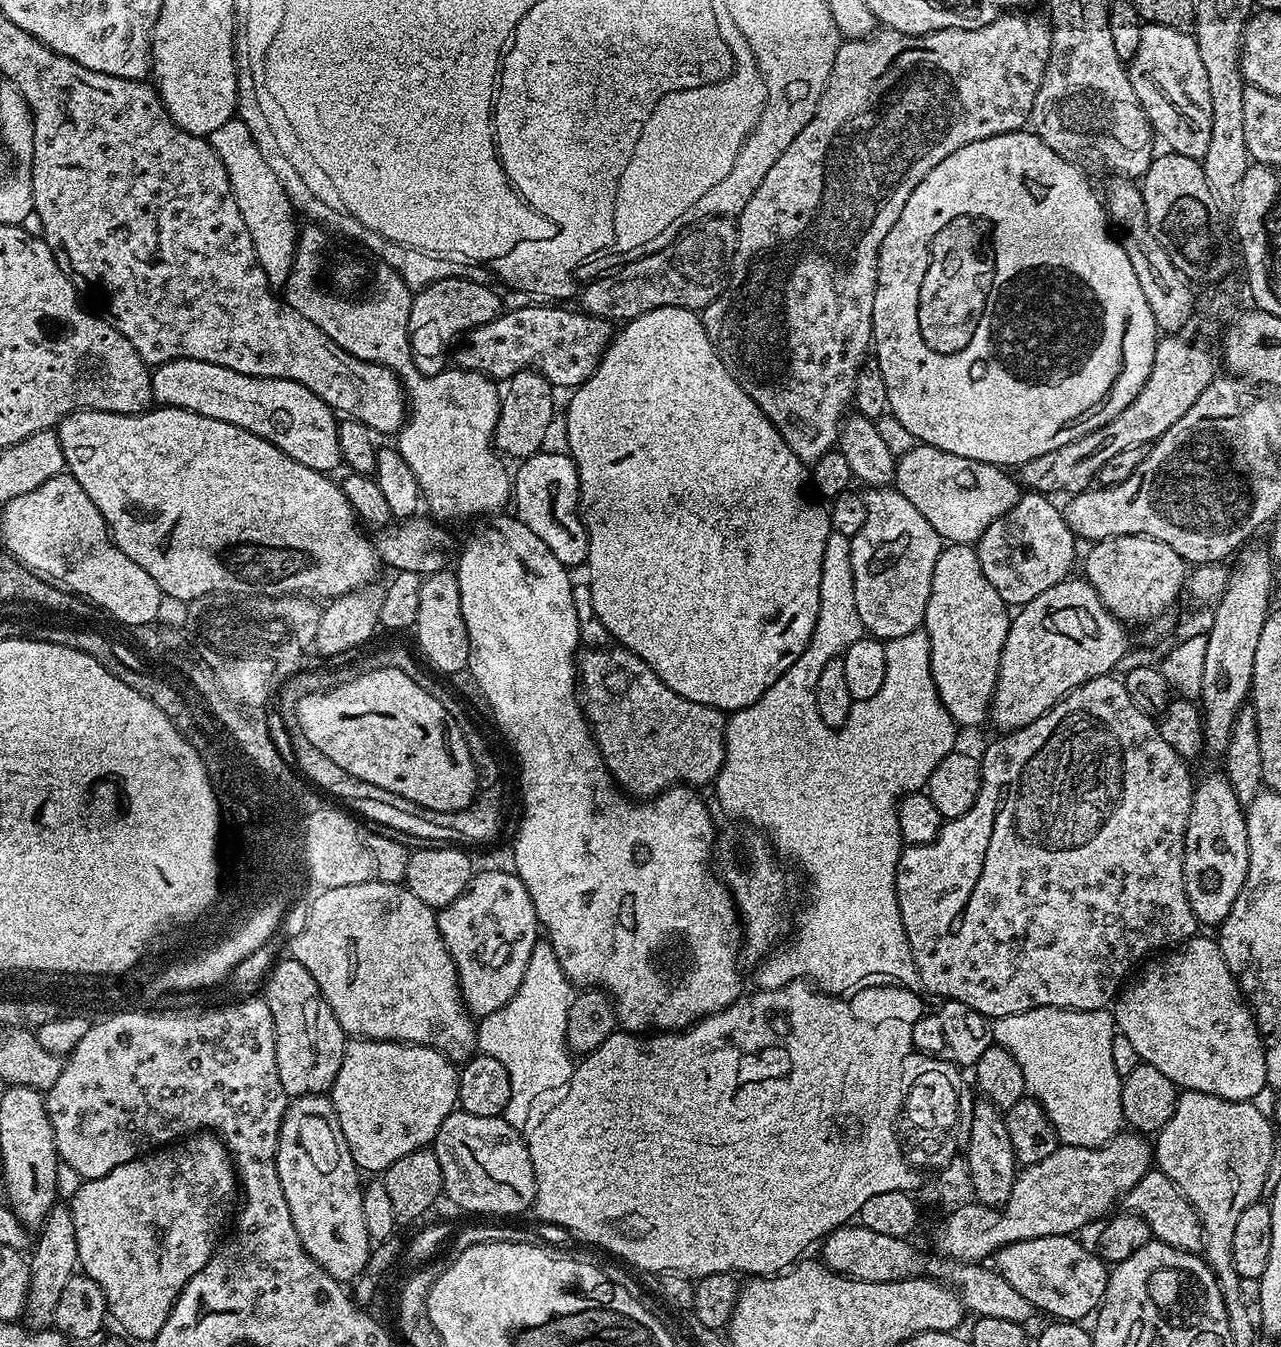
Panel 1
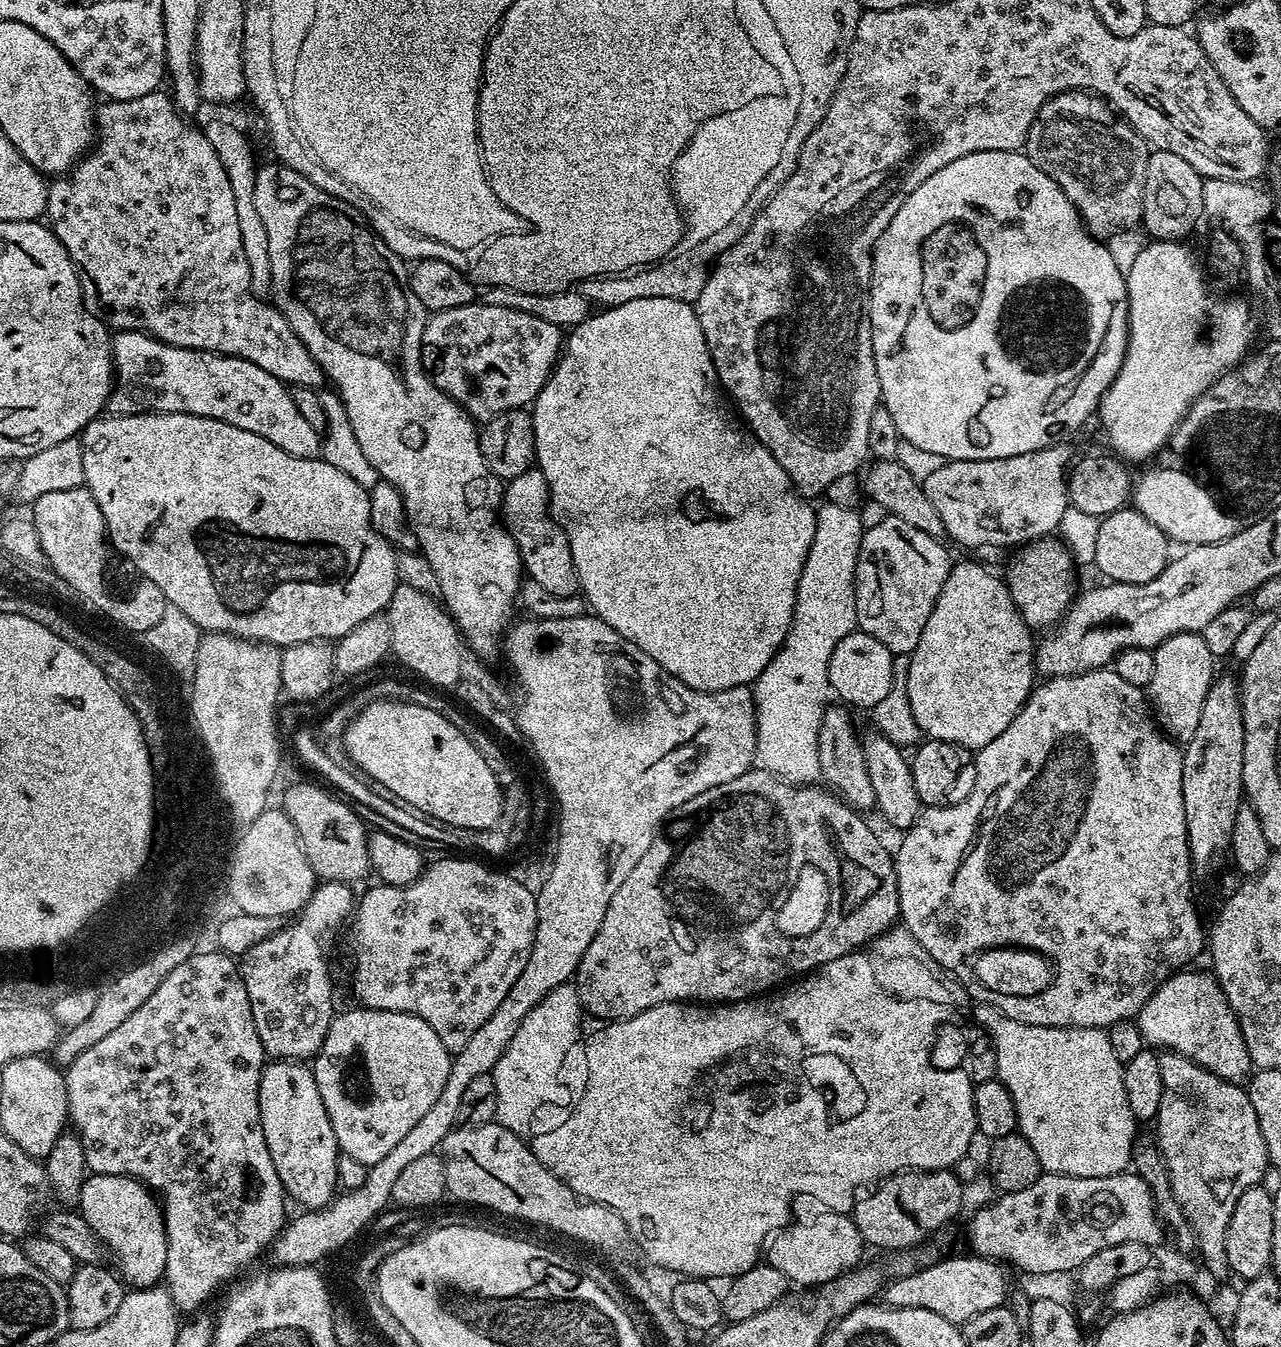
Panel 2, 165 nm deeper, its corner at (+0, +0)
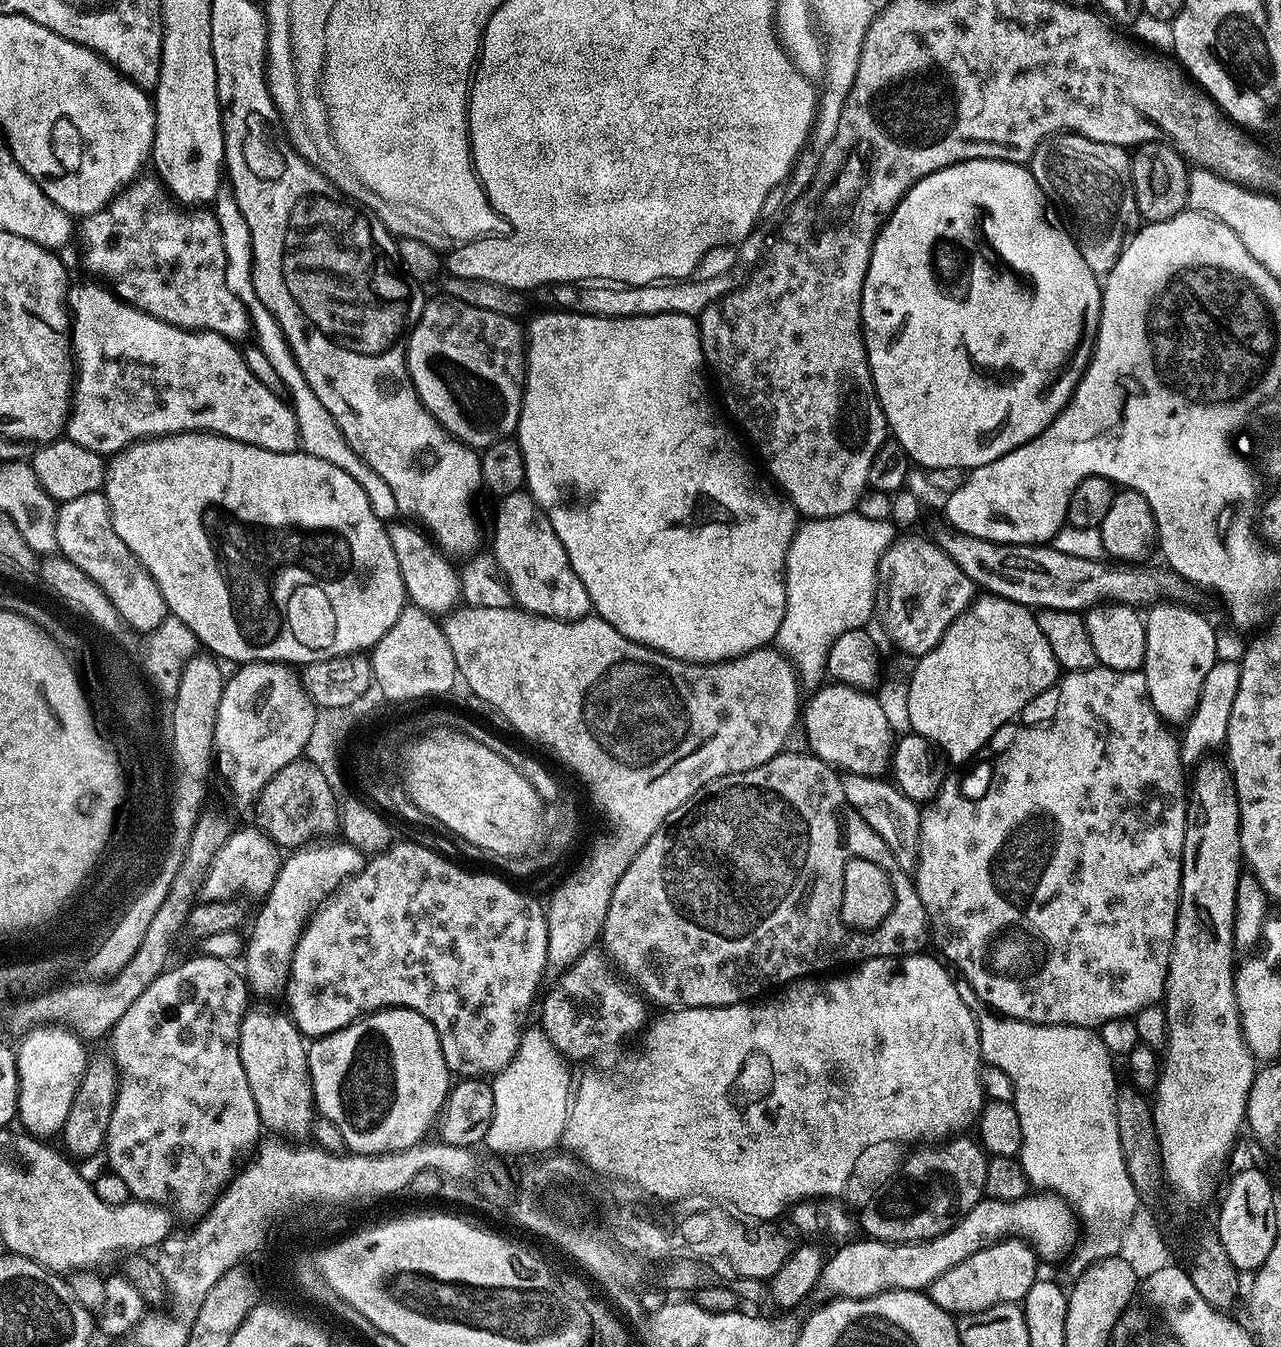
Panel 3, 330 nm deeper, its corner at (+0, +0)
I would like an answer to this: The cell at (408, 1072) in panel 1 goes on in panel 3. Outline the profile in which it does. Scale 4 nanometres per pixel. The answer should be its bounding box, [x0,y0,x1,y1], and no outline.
[308,1008,450,1156]

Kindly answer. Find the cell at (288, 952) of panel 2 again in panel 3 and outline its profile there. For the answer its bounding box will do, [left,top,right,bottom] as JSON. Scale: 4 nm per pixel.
[242,838,366,996]

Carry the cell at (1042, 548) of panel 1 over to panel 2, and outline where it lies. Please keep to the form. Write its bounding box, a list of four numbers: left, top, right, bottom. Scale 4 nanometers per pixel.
[1006,538,1074,629]

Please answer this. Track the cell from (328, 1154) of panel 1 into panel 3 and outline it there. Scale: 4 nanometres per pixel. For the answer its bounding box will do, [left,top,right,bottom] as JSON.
[238,1008,314,1134]

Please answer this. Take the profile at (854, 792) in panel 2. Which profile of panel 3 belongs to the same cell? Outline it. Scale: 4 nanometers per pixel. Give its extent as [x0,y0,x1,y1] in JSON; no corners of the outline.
[843,774,920,873]

